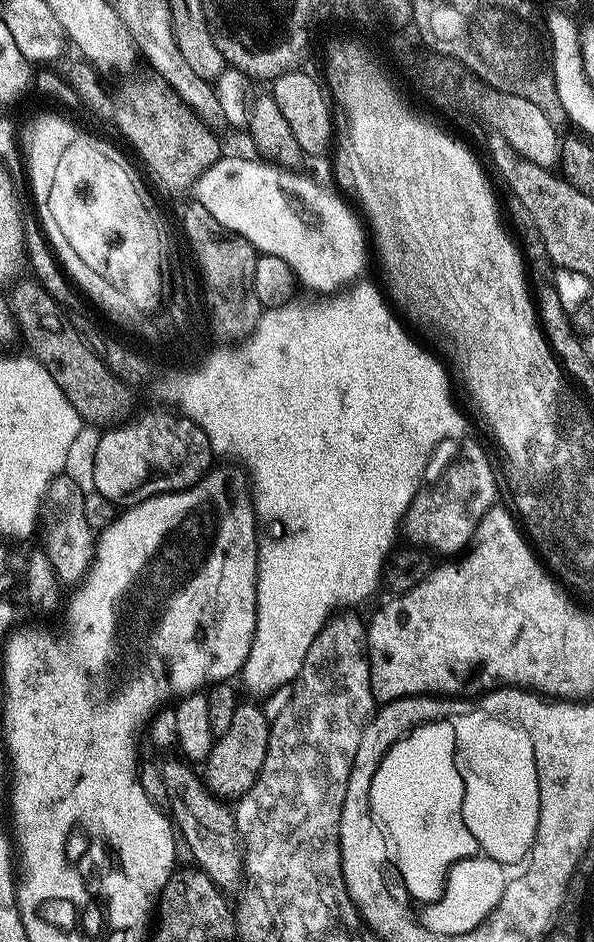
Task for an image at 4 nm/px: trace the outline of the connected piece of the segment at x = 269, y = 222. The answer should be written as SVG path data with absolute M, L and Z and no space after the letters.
M228 154L221 155L216 164L210 165L210 167L197 179L194 183L194 192L197 192L198 203L202 206L206 206L206 210L210 210L210 214L214 214L214 218L223 226L228 229L229 232L234 232L238 236L244 236L251 242L253 249L257 253L266 256L277 256L282 258L291 265L293 272L297 276L299 281L304 280L348 280L344 282L352 282L364 272L364 267L370 264L370 244L366 239L366 228L362 223L361 217L354 211L351 203L345 202L343 204L341 197L337 195L335 191L331 192L328 188L323 188L320 184L315 184L312 180L307 180L304 176L298 176L298 172L294 170L281 170L273 163L265 162L260 158L253 158L254 160L243 160L240 156L228 156Z

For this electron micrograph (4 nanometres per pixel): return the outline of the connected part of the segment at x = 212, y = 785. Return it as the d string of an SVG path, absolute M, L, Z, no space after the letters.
M241 703L234 710L234 722L230 722L230 730L226 734L215 737L212 749L202 769L202 779L207 789L217 798L232 802L250 790L262 770L262 762L266 762L266 746L268 745L269 717L265 716L263 707Z

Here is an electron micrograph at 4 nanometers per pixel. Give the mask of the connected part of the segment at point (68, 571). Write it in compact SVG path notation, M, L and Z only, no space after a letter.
M60 474L49 481L46 491L46 511L42 516L44 547L42 552L52 563L53 570L61 581L75 581L83 577L94 555L94 524L83 514L85 489L69 474Z

